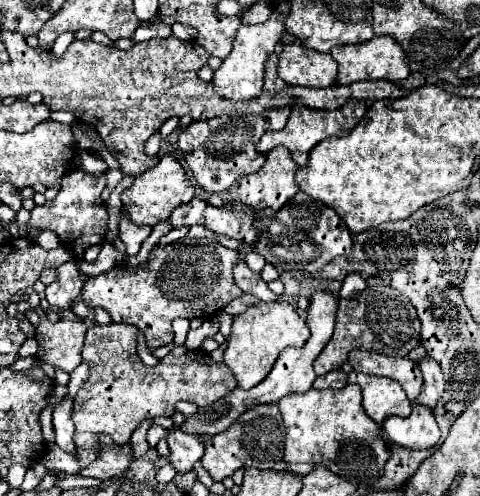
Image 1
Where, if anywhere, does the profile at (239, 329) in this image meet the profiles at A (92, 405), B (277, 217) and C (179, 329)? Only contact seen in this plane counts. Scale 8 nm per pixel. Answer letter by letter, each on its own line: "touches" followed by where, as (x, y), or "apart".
A: touches (231, 371)
B: apart
C: apart

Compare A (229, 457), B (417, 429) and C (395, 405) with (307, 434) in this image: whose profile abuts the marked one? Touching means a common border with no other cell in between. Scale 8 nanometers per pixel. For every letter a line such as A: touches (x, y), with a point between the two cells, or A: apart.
A: touches (283, 432)
B: touches (384, 435)
C: touches (362, 403)

